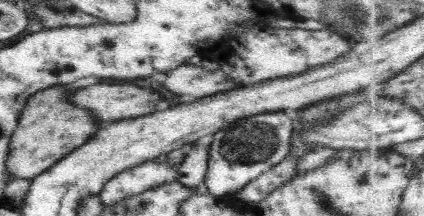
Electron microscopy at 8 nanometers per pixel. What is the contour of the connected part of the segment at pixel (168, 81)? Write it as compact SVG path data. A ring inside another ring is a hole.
M183 64L167 75L154 75L146 79L150 85L158 83L178 96L190 95L195 98L209 97L237 86L233 80L222 74L220 69L207 72L192 64Z

